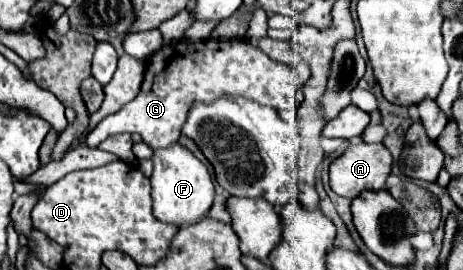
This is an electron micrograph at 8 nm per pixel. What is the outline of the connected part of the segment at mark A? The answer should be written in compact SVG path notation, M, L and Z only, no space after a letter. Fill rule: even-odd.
M382 144L348 146L348 150L330 164L330 188L338 196L354 200L364 190L384 190L390 170L392 170L392 156Z

